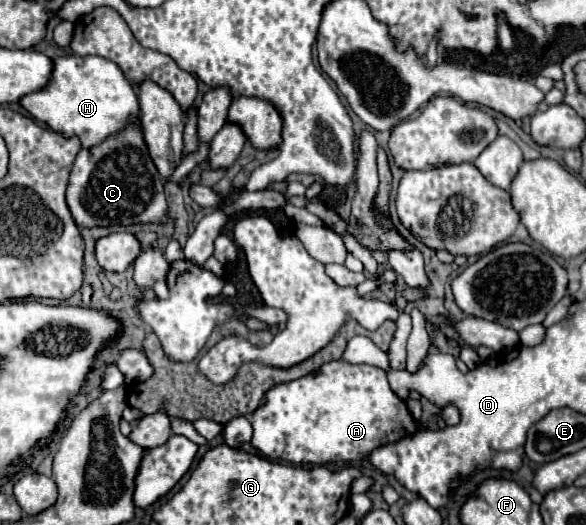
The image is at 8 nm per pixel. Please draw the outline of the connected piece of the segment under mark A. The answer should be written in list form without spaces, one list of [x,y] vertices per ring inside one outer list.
[[[348,361],[326,363],[318,375],[306,375],[302,379],[274,385],[262,405],[250,415],[254,429],[252,447],[268,459],[288,461],[296,465],[324,465],[336,461],[366,461],[378,447],[396,443],[408,435],[424,431],[426,427],[412,417],[406,403],[390,389],[388,377],[380,367],[374,365],[352,365]]]

